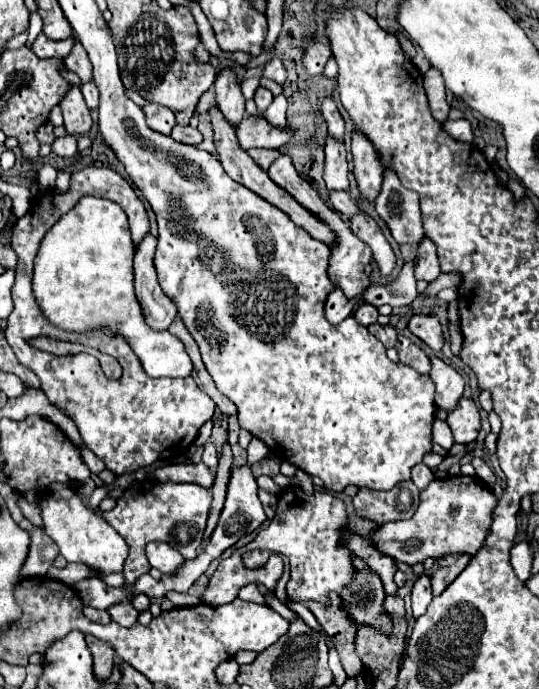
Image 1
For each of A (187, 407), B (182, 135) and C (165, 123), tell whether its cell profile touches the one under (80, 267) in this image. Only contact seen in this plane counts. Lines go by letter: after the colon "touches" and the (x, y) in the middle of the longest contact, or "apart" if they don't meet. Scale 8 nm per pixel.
A: touches (98, 332)
B: apart
C: apart

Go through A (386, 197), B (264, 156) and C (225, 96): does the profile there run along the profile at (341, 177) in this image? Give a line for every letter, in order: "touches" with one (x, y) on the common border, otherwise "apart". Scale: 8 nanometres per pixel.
A: apart
B: apart
C: apart

